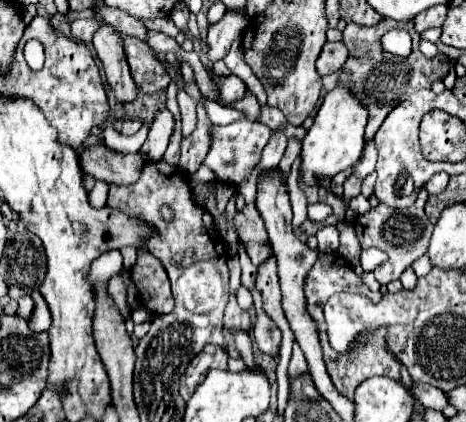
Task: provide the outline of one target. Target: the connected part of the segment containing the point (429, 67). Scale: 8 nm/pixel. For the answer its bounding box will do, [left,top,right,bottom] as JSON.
[340,18,444,140]

